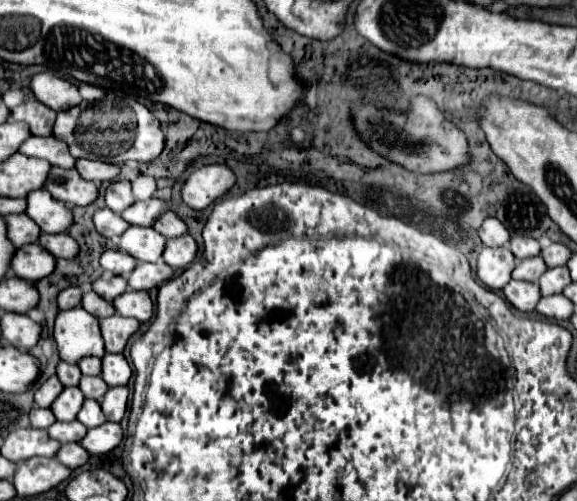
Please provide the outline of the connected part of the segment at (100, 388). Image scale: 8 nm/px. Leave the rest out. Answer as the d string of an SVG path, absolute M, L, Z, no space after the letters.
M82 377L80 379L80 389L86 399L96 399L100 401L104 393L108 391L108 385L100 377Z

